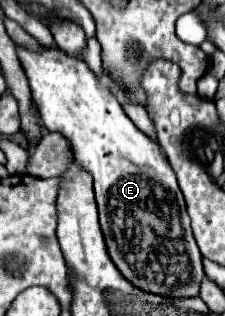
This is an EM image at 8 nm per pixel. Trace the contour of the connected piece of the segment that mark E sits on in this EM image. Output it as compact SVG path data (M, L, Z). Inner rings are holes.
M19 44L17 56L29 78L29 86L37 102L43 126L49 132L61 132L65 138L69 138L69 144L75 152L75 162L95 180L99 224L105 234L109 256L119 272L145 292L173 298L197 296L199 284L205 276L201 266L201 252L189 226L189 214L185 210L185 200L179 190L175 172L171 170L165 154L155 142L151 142L133 126L117 98L113 98L113 94L109 94L109 90L99 84L97 76L89 70L89 66L85 66L85 62L67 56L59 48L41 48L35 52Z

